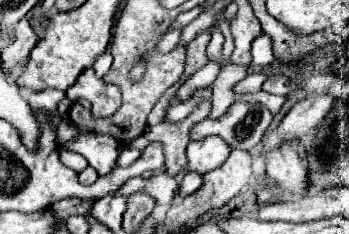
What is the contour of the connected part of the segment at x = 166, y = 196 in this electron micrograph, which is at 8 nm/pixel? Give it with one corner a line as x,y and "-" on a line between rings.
160,173
160,175
154,175
152,179
142,179
142,177
134,177
128,181
128,191
148,191
158,205
172,205
174,197
178,195
178,179
176,177
170,177
166,173

